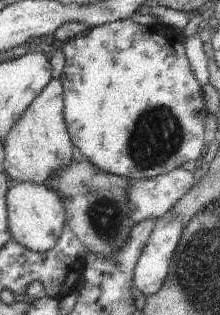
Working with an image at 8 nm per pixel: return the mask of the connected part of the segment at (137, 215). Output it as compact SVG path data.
M180 167L153 179L130 181L127 199L133 223L164 217L200 180L202 171L200 168L191 172Z

